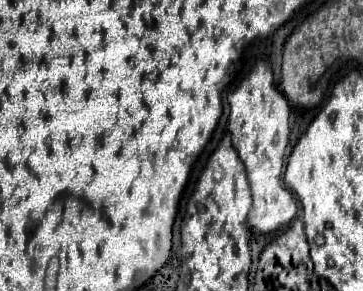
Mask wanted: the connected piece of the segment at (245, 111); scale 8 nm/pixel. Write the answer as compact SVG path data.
M257 60L253 70L245 76L245 80L229 94L229 132L233 148L237 150L241 162L247 168L247 178L251 184L253 206L247 214L247 222L253 230L271 234L283 226L287 226L295 212L297 202L291 190L285 188L281 174L285 162L285 148L289 142L289 102L287 98L273 86L273 72L265 60Z

